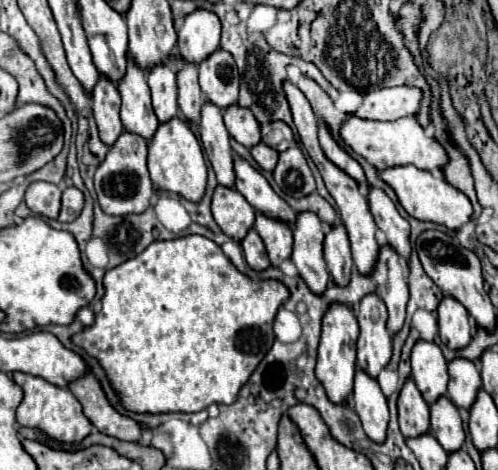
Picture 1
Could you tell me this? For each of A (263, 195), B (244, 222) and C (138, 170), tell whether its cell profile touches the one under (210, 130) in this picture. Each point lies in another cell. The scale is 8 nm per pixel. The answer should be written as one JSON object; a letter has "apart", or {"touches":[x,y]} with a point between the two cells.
{"A":{"touches":[233,170]},"B":{"touches":[223,185]},"C":"apart"}

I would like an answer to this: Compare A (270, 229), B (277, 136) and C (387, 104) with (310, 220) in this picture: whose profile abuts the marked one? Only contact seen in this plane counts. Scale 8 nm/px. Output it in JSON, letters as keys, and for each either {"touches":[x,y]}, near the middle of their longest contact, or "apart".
{"A":{"touches":[292,241]},"B":"apart","C":"apart"}

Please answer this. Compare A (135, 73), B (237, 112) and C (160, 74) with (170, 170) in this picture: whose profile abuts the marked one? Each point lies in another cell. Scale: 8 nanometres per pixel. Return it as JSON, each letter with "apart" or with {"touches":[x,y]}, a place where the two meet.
{"A":{"touches":[154,132]},"B":"apart","C":{"touches":[169,119]}}

